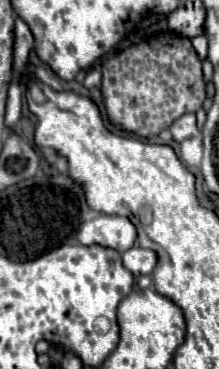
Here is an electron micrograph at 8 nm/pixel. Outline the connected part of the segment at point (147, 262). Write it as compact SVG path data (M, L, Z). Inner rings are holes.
M132 247L126 253L122 253L122 263L134 277L142 277L142 275L152 273L152 269L156 265L156 257L154 257L152 249Z

